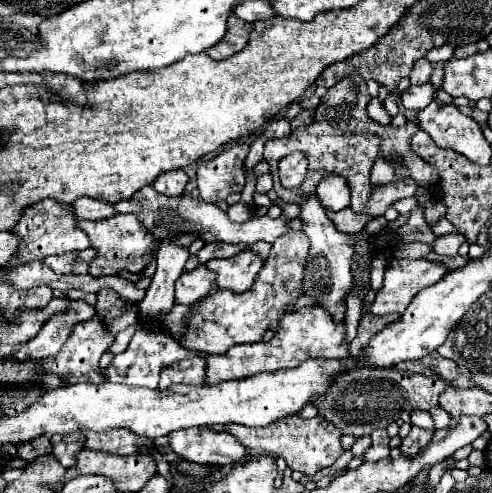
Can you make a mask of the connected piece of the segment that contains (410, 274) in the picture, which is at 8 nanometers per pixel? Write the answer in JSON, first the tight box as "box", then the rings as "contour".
{"box":[368,259,446,315],"contour":[[[392,259],[386,265],[384,281],[368,307],[372,315],[404,313],[412,297],[446,275],[446,267],[428,259]]]}

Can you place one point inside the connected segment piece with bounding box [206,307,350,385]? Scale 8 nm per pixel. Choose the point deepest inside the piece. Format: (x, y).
(309, 333)

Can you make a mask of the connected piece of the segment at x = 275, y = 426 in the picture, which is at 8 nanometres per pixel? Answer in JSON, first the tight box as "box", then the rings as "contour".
{"box":[226,415,345,477],"contour":[[[294,415],[284,421],[266,425],[264,429],[246,429],[244,425],[226,425],[226,433],[238,437],[238,441],[242,441],[242,445],[246,445],[250,453],[254,455],[270,453],[274,457],[284,457],[292,471],[298,471],[306,477],[312,477],[318,471],[330,467],[345,451],[341,446],[342,434],[339,429],[330,425],[330,421],[326,421],[320,415],[314,419],[304,419]]]}

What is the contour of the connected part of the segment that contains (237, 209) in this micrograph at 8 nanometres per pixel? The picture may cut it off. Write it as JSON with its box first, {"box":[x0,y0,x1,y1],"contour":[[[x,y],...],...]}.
{"box":[228,203,254,223],"contour":[[[236,203],[236,205],[232,205],[230,209],[228,209],[228,217],[232,219],[232,221],[236,221],[236,223],[242,223],[242,221],[248,221],[248,219],[252,219],[254,217],[254,211],[252,211],[252,207],[248,205],[248,203]]]}

